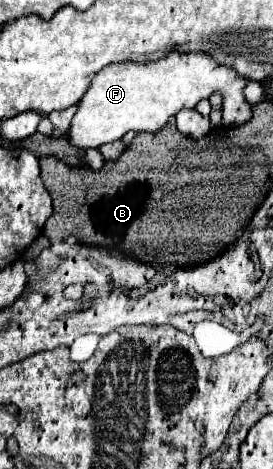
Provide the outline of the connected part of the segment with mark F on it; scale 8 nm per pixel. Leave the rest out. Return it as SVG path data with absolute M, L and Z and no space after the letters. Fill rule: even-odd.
M171 52L151 64L111 64L93 76L85 96L77 104L71 120L67 140L79 150L99 148L107 142L121 140L129 130L157 132L171 116L183 108L195 108L199 100L209 98L213 92L223 94L223 120L221 126L241 126L251 118L251 104L243 96L247 80L237 76L229 66L217 64L207 54L179 54Z

